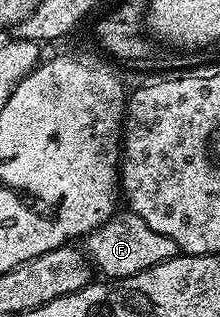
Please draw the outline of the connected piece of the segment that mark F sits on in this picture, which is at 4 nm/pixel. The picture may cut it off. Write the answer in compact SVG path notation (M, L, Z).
M130 210L116 211L100 228L88 232L85 237L85 251L92 265L104 272L104 277L116 280L123 280L141 270L149 270L180 255L177 242L173 242L173 238L157 234L157 230L153 230L138 214Z

